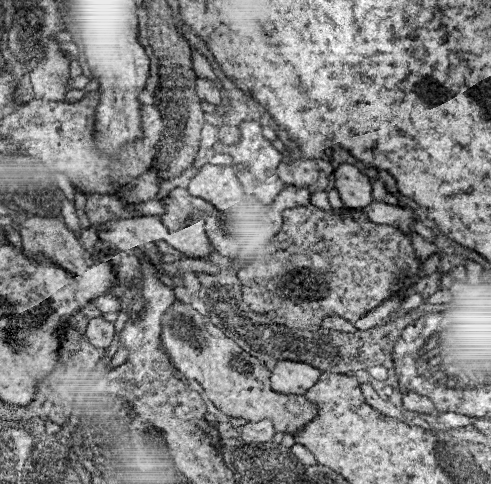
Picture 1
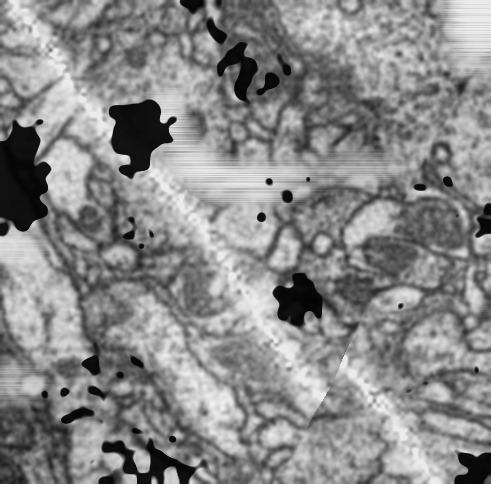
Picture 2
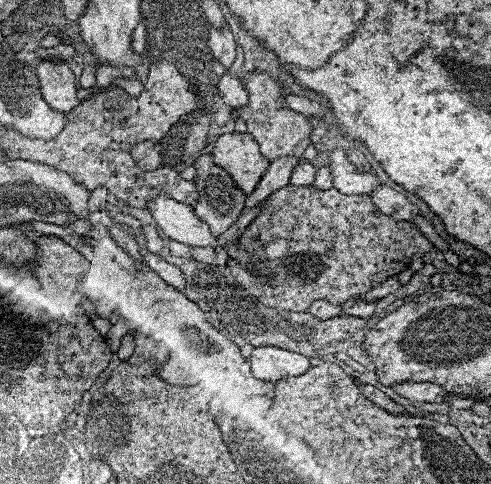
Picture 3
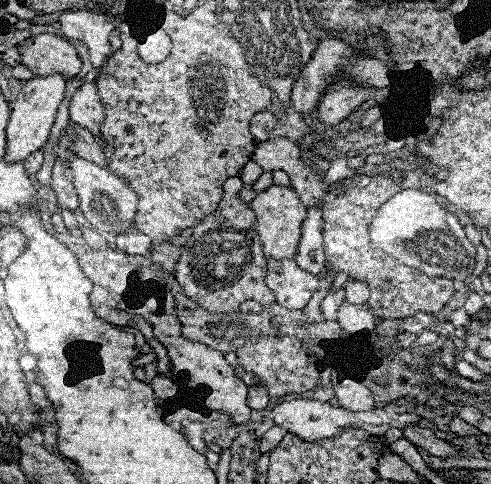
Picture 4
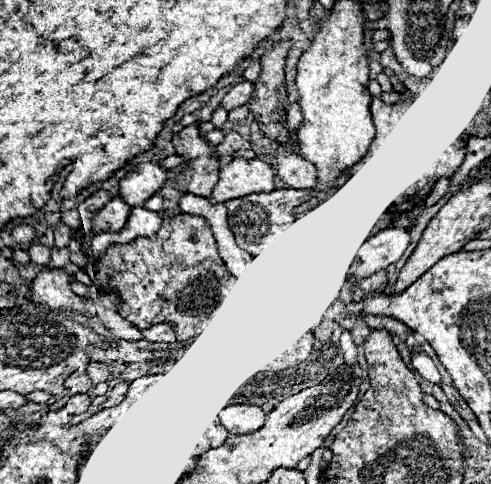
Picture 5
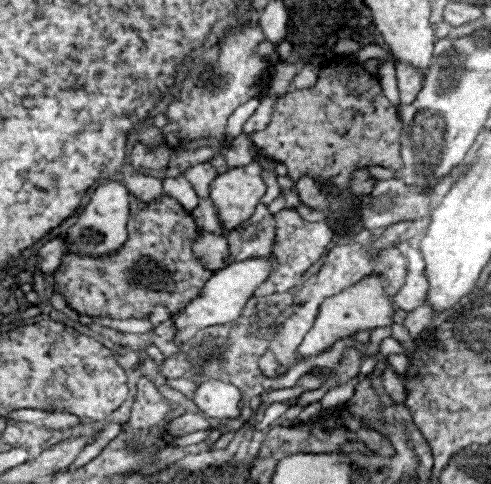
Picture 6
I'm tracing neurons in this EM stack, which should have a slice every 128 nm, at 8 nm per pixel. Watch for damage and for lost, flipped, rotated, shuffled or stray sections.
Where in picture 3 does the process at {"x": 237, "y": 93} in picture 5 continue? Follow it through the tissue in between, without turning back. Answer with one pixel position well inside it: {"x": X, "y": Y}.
{"x": 222, "y": 45}

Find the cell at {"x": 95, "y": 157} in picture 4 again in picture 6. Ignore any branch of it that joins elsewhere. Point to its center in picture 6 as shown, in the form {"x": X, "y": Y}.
{"x": 360, "y": 185}

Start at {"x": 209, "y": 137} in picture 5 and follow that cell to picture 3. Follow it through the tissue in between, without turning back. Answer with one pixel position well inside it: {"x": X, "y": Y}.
{"x": 231, "y": 90}

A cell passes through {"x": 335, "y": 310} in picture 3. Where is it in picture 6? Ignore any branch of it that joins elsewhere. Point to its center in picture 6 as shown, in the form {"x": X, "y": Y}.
{"x": 165, "y": 330}

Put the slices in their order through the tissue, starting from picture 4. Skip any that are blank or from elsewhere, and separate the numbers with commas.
4, 2, 6, 3, 1, 5

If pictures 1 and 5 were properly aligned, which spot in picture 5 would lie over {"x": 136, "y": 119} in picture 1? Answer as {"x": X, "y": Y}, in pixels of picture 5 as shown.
{"x": 322, "y": 114}

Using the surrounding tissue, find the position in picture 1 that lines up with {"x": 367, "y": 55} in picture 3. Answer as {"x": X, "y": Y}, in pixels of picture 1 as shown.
{"x": 351, "y": 88}

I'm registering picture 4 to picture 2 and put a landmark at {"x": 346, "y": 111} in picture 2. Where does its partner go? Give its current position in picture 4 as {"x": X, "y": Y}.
{"x": 363, "y": 103}

